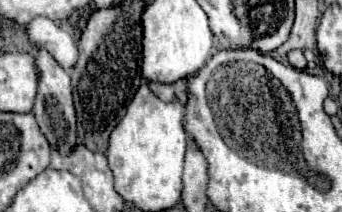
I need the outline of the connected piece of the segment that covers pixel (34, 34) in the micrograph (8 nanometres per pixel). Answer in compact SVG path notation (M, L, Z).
M39 16L27 24L27 38L37 48L47 50L65 70L71 70L77 62L77 44L75 40L61 30L53 20Z

